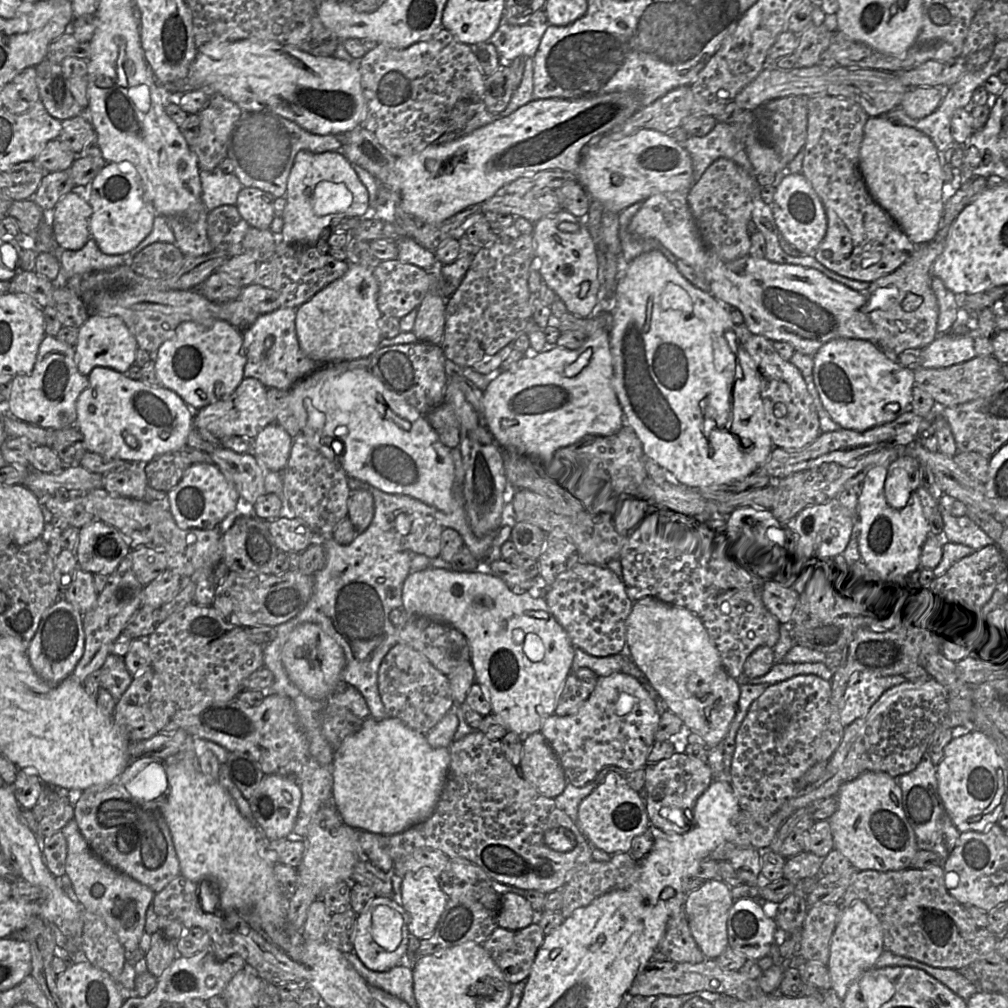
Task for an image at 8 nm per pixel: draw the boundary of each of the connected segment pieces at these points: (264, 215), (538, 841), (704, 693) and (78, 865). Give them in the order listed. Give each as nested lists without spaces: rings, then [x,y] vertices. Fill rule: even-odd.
[[[243,187],[235,206],[240,215],[251,226],[258,229],[270,229],[275,217],[274,200],[277,197],[256,187]]]
[[[475,729],[473,732],[465,735],[463,738],[454,740],[449,747],[449,750],[450,765],[446,782],[432,815],[425,821],[416,824],[403,832],[387,836],[389,854],[392,857],[394,863],[402,857],[412,854],[417,849],[438,849],[444,852],[450,859],[465,859],[476,864],[487,873],[491,880],[493,879],[502,884],[511,885],[523,890],[538,890],[547,894],[562,888],[571,875],[571,871],[573,869],[593,860],[591,843],[582,834],[578,826],[563,810],[561,810],[556,805],[554,799],[542,795],[519,773],[518,768],[512,765],[511,762],[507,759],[505,753],[503,752],[500,740],[489,739],[482,731]]]
[[[645,596],[634,601],[627,619],[625,651],[663,697],[668,710],[678,715],[688,730],[697,732],[704,738],[706,748],[721,744],[737,712],[740,683],[726,671],[708,630],[695,613],[655,596]]]
[[[74,818],[61,831],[67,842],[65,874],[72,882],[76,901],[84,910],[106,922],[116,933],[127,953],[134,952],[140,947],[145,932],[146,911],[152,903],[155,892],[99,859],[82,836]]]

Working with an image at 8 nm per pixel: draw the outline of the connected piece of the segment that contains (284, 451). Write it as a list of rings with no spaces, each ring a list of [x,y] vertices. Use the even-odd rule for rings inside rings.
[[[266,426],[253,441],[254,457],[258,464],[270,471],[283,471],[292,450],[293,437],[282,426]]]

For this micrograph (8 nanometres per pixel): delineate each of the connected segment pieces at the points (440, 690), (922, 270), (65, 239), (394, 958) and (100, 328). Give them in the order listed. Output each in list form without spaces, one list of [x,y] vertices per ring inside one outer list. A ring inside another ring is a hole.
[[[397,642],[384,657],[378,671],[378,687],[386,712],[396,717],[410,728],[427,734],[454,706],[450,682],[447,675],[439,671],[429,659],[412,647]]]
[[[973,175],[971,181],[961,185],[959,189],[945,201],[944,212],[935,237],[929,242],[917,244],[912,254],[899,268],[870,283],[869,289],[866,292],[866,311],[876,330],[876,344],[889,355],[898,356],[903,351],[910,348],[923,349],[937,337],[939,306],[931,285],[933,278],[932,265],[943,252],[951,225],[956,217],[988,186],[987,177]]]
[[[70,191],[52,209],[54,236],[63,249],[79,250],[91,238],[92,208],[87,200]]]
[[[376,897],[358,914],[354,929],[354,952],[369,969],[388,971],[401,964],[409,944],[409,915],[393,897]]]
[[[90,314],[78,329],[77,343],[74,346],[76,364],[79,372],[88,376],[95,367],[108,367],[125,373],[135,364],[138,342],[121,317]]]

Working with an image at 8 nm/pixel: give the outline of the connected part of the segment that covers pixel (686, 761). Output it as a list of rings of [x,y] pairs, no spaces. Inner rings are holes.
[[[674,753],[670,758],[645,766],[645,792],[650,826],[663,832],[682,834],[694,826],[693,809],[697,799],[713,781],[707,762],[685,753]]]

